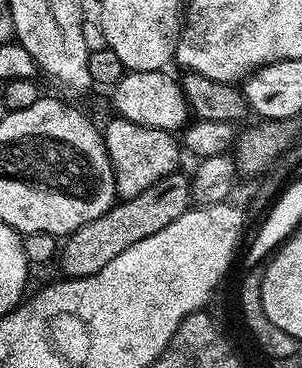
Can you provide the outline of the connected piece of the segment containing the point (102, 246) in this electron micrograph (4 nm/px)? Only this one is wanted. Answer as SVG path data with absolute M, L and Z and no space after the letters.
M177 171L166 175L166 179L158 179L158 183L154 183L154 187L146 187L146 191L142 191L142 195L134 195L134 199L129 201L120 201L113 205L110 211L106 211L106 215L78 227L78 231L68 234L58 253L60 269L64 272L61 274L68 279L94 275L98 271L102 271L102 267L106 267L106 263L110 263L110 259L122 255L122 251L126 251L126 247L134 247L134 243L142 243L142 239L150 239L150 235L158 235L158 231L170 227L170 223L174 223L174 219L178 219L178 215L185 213L193 204L192 182L185 174L184 177L182 174L183 172Z

